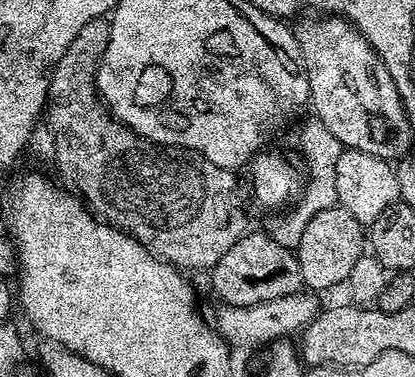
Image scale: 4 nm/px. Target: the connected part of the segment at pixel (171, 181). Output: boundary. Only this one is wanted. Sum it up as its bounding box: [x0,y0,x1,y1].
[44,17,248,272]

